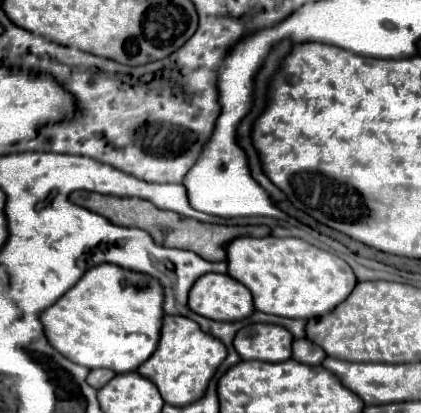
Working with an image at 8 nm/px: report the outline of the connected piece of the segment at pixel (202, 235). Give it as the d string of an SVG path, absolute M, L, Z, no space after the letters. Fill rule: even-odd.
M72 192L70 200L78 206L84 206L104 218L108 218L112 224L120 226L136 226L146 230L152 240L160 246L172 246L172 248L184 248L192 250L204 260L212 262L222 262L226 260L226 246L234 238L240 236L268 236L272 230L268 226L220 226L220 224L206 224L206 222L196 222L192 218L184 218L180 214L160 210L148 200L140 198L118 198L118 196L104 196L104 194L94 194L94 192Z

